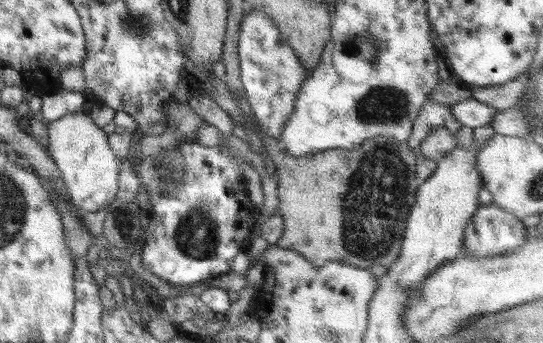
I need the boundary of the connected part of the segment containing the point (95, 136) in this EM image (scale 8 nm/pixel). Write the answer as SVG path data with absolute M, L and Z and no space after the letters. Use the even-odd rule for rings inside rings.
M88 110L70 113L50 122L48 133L46 151L62 175L74 207L92 213L115 205L122 161L110 150L109 135L92 121Z

